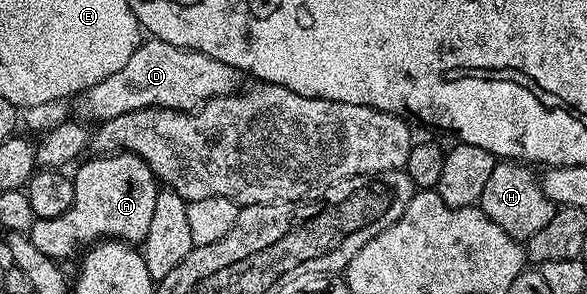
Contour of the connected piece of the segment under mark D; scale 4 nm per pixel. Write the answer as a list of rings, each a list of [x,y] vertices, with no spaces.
[[[151,37],[140,42],[138,49],[117,73],[109,73],[105,81],[80,91],[74,96],[75,111],[80,120],[106,121],[130,111],[159,107],[164,111],[196,111],[211,99],[232,94],[240,86],[240,72],[200,51],[190,51]]]

